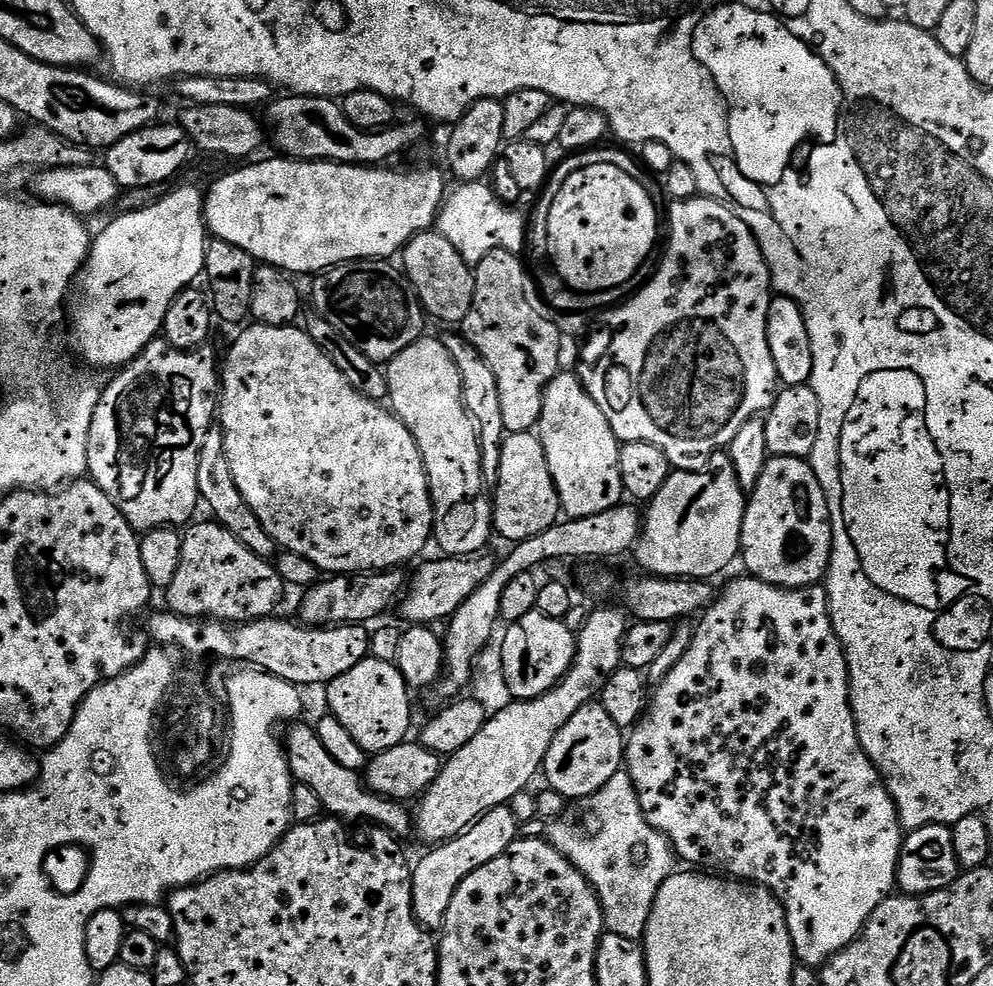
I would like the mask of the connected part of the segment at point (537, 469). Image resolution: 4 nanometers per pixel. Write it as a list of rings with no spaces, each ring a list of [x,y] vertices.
[[[535,431],[510,432],[504,437],[502,466],[498,466],[498,478],[494,485],[492,523],[497,537],[519,542],[542,534],[551,524],[561,519],[560,495],[554,486],[550,466],[546,462],[546,450]]]

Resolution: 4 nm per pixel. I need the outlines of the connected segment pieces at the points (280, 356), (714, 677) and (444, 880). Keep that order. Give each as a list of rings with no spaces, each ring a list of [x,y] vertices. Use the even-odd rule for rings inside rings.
[[[253,323],[251,327],[243,329],[245,332],[233,342],[232,349],[228,352],[228,361],[225,364],[223,361],[222,364],[222,391],[218,396],[218,427],[224,431],[224,453],[226,459],[230,461],[234,482],[238,482],[238,490],[242,490],[242,498],[246,498],[250,510],[254,510],[258,522],[266,526],[270,538],[274,538],[284,552],[293,552],[295,556],[314,562],[316,569],[324,574],[387,572],[404,566],[400,564],[410,563],[433,539],[434,521],[426,466],[422,462],[418,442],[414,442],[408,427],[383,403],[358,394],[358,390],[354,390],[354,386],[350,386],[346,378],[342,378],[342,370],[338,370],[338,366],[330,362],[328,355],[308,337],[303,327],[279,328],[257,323]]]
[[[747,574],[741,575],[741,580],[732,580],[717,595],[716,599],[703,613],[704,621],[695,625],[693,634],[693,642],[686,654],[682,656],[682,660],[668,674],[666,674],[660,684],[655,685],[654,691],[650,696],[650,703],[643,716],[640,717],[639,724],[631,729],[630,735],[626,740],[626,771],[628,777],[631,778],[633,786],[636,787],[636,793],[640,799],[640,809],[646,818],[646,822],[650,822],[650,826],[654,826],[654,830],[658,830],[667,836],[677,857],[680,856],[685,860],[685,865],[695,866],[700,870],[707,870],[712,874],[723,874],[728,878],[735,878],[741,882],[750,884],[760,884],[763,888],[769,888],[778,898],[778,902],[784,907],[786,914],[786,922],[790,930],[790,938],[792,939],[792,951],[799,963],[804,964],[813,970],[819,969],[834,954],[838,954],[850,942],[854,942],[856,937],[860,935],[864,928],[864,923],[870,918],[870,914],[874,914],[874,910],[878,910],[878,906],[887,898],[893,895],[894,889],[897,887],[896,871],[898,870],[898,862],[900,861],[900,848],[904,844],[906,835],[905,829],[900,822],[900,812],[896,809],[896,804],[892,801],[892,796],[888,793],[888,787],[884,785],[884,777],[874,766],[871,758],[864,753],[858,738],[858,730],[856,729],[856,719],[852,713],[852,693],[848,683],[848,663],[844,657],[844,647],[840,644],[838,634],[832,625],[832,619],[828,613],[828,589],[824,586],[813,586],[810,588],[779,588],[773,584],[767,584],[765,580],[757,580],[756,577]]]
[[[511,807],[495,808],[459,836],[435,845],[420,861],[415,861],[412,869],[412,909],[421,928],[443,929],[446,910],[450,910],[450,898],[454,898],[454,890],[458,890],[458,886],[467,876],[474,874],[474,870],[486,866],[486,862],[494,862],[494,858],[505,852],[521,832],[522,825],[514,818]]]

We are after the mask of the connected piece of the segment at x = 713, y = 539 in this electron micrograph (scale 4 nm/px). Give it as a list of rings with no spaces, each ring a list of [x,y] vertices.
[[[724,466],[717,472],[701,470],[676,470],[669,476],[666,486],[647,505],[642,520],[642,531],[636,541],[634,557],[644,567],[645,573],[653,576],[686,576],[690,580],[716,578],[740,556],[740,535],[744,521],[746,494],[740,489],[736,472],[731,466]]]

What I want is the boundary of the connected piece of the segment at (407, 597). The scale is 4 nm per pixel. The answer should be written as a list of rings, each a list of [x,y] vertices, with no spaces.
[[[487,551],[477,552],[474,556],[444,556],[440,560],[428,560],[407,581],[399,601],[398,609],[408,619],[409,625],[436,626],[441,622],[451,620],[452,615],[490,578],[490,574],[496,569],[497,557],[488,556]]]

